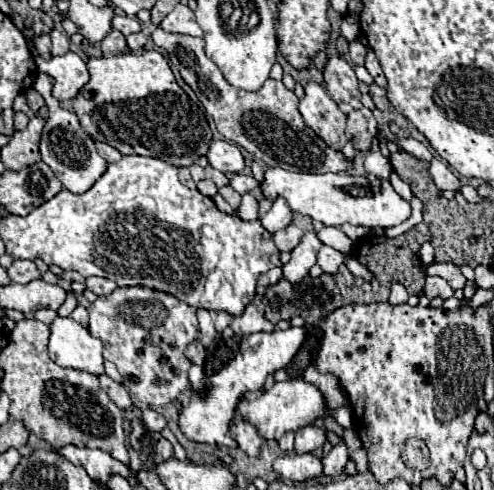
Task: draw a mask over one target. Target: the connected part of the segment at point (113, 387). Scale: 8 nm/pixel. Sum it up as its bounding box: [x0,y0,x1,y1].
[99,375,131,411]

